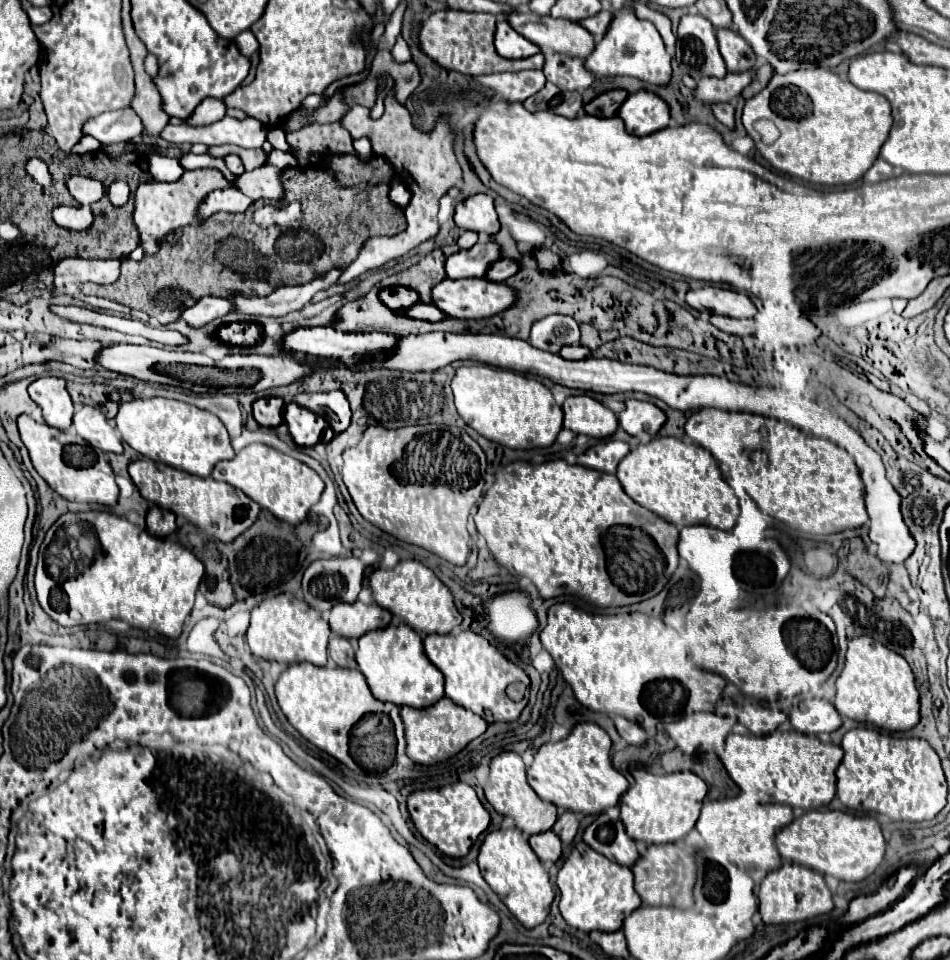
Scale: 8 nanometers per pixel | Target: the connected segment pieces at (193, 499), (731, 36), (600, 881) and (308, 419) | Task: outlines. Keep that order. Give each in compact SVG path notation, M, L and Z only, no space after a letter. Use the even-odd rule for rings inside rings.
M135 460L129 464L129 476L139 488L141 496L165 510L175 512L177 516L187 518L191 524L207 532L219 542L233 542L241 532L245 532L259 516L259 504L247 498L243 492L233 488L231 484L217 482L211 476L199 478L189 472L175 470L171 466L165 466L161 462L153 460ZM237 510L245 510L245 518L237 516Z
M723 28L715 32L719 52L727 64L729 72L743 72L755 66L757 56L753 54L751 46L731 28Z
M579 842L571 856L565 860L557 876L557 886L561 890L559 910L567 924L577 930L609 930L615 932L623 926L623 920L641 906L641 898L633 888L633 872L629 866L617 864L603 854Z
M287 404L285 408L285 422L297 446L313 446L317 442L329 442L333 438L333 430L329 428L327 420L301 408L299 404Z

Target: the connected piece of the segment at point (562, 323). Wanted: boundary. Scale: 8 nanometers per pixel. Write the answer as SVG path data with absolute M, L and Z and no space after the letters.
M547 316L533 322L529 342L545 352L559 352L565 344L579 342L579 324L571 316Z

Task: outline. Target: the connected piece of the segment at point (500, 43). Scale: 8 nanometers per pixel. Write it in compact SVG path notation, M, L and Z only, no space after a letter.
M505 20L497 24L495 48L507 60L519 60L519 58L529 58L533 54L539 54L539 46L529 42L521 34L517 34Z

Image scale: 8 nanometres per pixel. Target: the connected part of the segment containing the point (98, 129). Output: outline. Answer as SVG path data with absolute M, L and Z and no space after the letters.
M129 108L117 112L103 112L101 116L93 116L93 120L85 122L83 134L97 138L103 144L111 142L129 142L143 132L141 120Z

